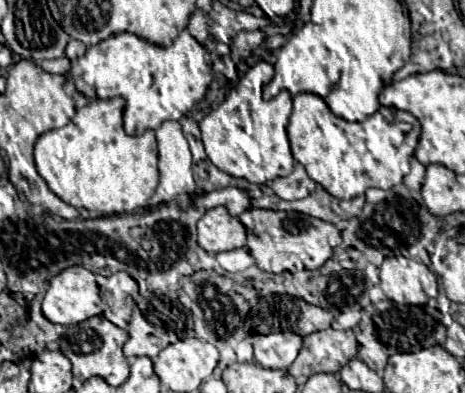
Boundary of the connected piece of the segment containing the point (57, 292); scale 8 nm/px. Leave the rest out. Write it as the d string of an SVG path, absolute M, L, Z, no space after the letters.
M69 266L67 270L61 270L57 276L49 280L49 290L45 294L41 308L47 320L63 326L79 324L91 316L101 314L103 302L99 296L99 286L95 282L95 274L83 266Z

